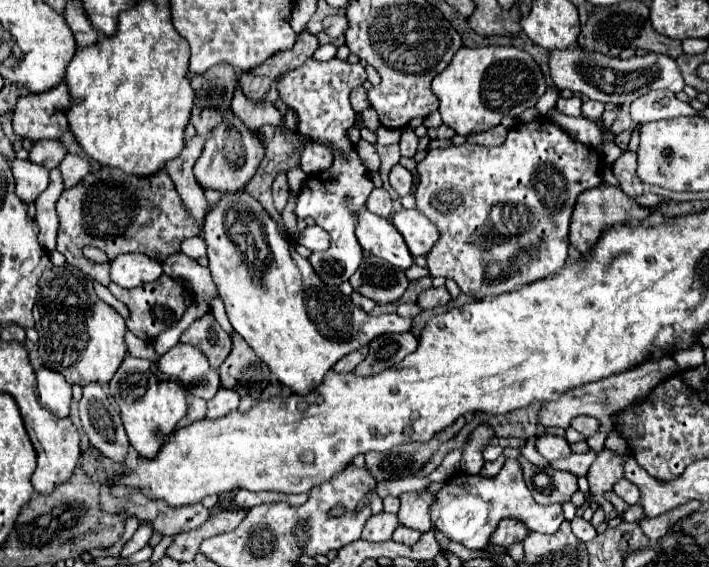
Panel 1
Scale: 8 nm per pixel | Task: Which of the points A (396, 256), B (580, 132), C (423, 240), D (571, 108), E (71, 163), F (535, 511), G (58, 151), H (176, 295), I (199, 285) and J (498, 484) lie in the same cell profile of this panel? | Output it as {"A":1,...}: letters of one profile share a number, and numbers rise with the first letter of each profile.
{"A":1,"B":2,"C":3,"D":4,"E":5,"F":6,"G":7,"H":8,"I":9,"J":6}

